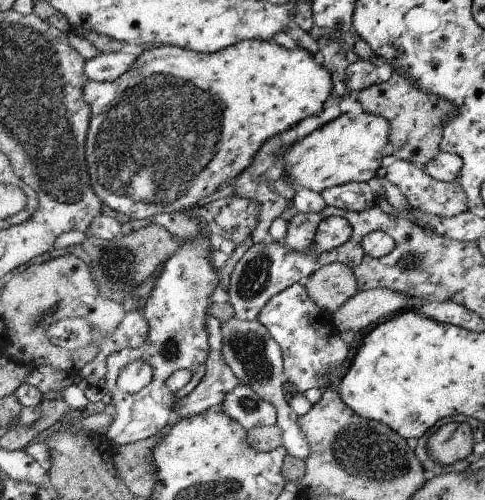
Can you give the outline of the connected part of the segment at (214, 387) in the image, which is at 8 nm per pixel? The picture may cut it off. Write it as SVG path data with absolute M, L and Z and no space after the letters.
M209 313L207 314L207 333L210 335L210 353L206 360L206 374L194 392L176 399L171 404L170 416L174 421L205 413L208 409L218 408L225 394L240 384L222 356L221 323Z

